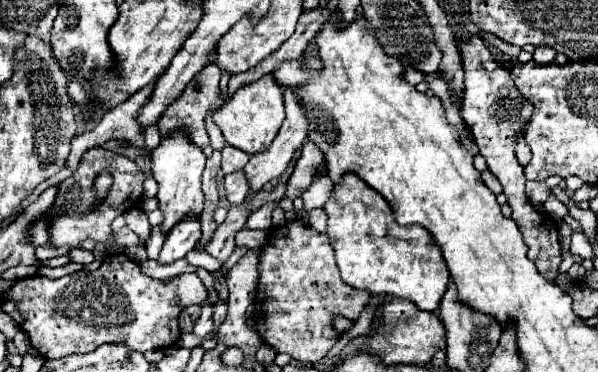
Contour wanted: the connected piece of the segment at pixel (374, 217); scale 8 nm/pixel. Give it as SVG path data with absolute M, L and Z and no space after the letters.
M344 173L342 179L334 183L332 197L324 203L324 211L328 215L326 235L330 237L336 265L340 269L344 283L358 289L366 289L372 295L392 295L392 297L408 299L416 303L420 309L436 309L440 305L440 299L446 293L450 281L450 273L438 245L434 245L434 239L430 239L430 235L420 225L410 225L410 227L398 225L394 221L390 205L382 199L382 195L370 189L354 173Z

